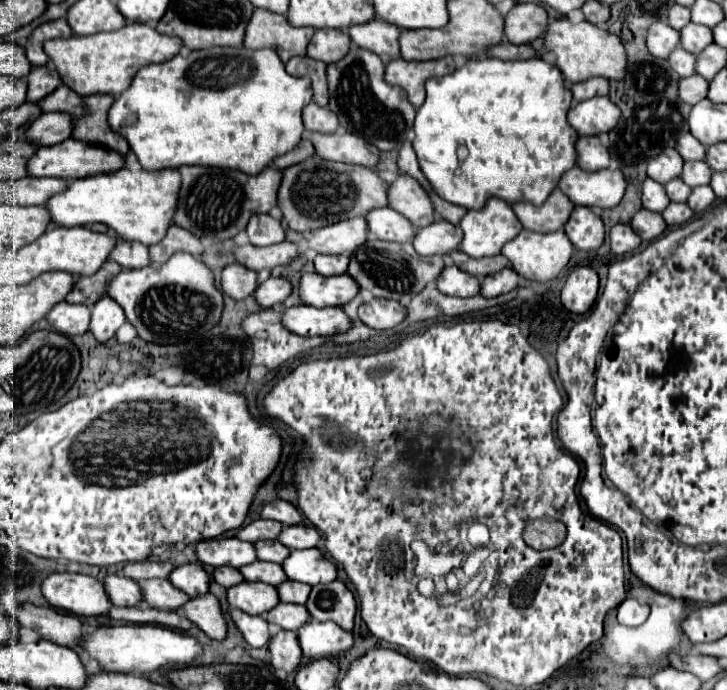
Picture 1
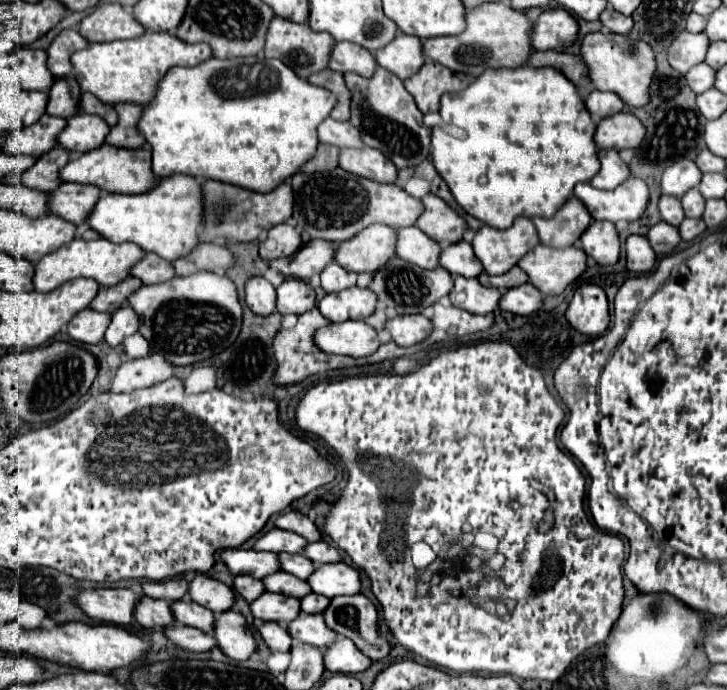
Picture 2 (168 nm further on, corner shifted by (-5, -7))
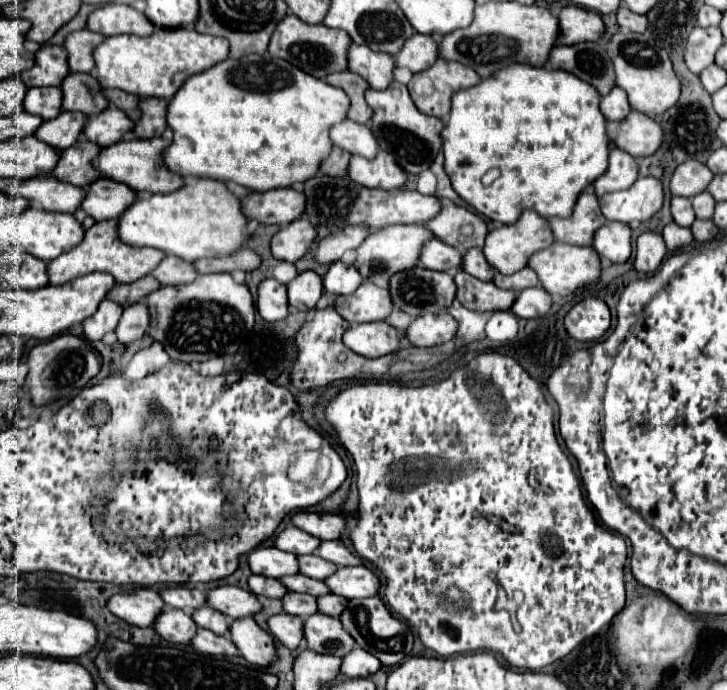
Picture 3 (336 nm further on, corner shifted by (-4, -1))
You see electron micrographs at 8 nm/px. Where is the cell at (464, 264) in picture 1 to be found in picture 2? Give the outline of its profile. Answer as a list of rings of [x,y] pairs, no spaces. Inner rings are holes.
[[[513,266],[511,270],[507,270],[505,274],[501,274],[501,276],[489,276],[489,274],[479,274],[477,276],[477,280],[483,284],[483,286],[493,286],[493,288],[499,288],[501,292],[505,292],[505,290],[509,290],[509,288],[513,288],[513,286],[521,286],[521,284],[525,284],[529,278],[527,278],[527,274],[519,268],[519,266]]]

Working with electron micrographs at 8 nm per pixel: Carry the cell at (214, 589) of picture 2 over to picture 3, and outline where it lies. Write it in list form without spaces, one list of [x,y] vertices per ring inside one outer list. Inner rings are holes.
[[[220,586],[208,592],[208,604],[232,620],[254,616],[262,610],[258,598],[236,586]]]

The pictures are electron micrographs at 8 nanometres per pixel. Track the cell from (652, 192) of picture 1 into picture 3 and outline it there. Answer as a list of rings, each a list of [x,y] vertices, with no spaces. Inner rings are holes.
[[[674,196],[674,198],[672,198],[672,216],[674,216],[674,222],[676,222],[678,226],[690,228],[690,226],[692,226],[692,222],[696,220],[690,198]]]

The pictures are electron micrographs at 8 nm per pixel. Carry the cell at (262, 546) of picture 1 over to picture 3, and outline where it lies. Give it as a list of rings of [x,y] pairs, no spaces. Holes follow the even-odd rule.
[[[310,554],[310,556],[300,556],[298,562],[300,562],[300,572],[302,572],[304,576],[316,578],[316,580],[324,580],[324,578],[332,576],[332,574],[338,570],[332,562],[324,560],[324,558],[320,558],[320,556],[314,556],[314,554]]]

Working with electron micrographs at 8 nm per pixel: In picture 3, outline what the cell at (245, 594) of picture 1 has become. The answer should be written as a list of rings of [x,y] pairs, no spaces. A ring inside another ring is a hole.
[[[288,592],[284,596],[284,612],[306,618],[308,614],[318,614],[318,606],[316,606],[316,598],[310,594],[296,594],[296,592]]]

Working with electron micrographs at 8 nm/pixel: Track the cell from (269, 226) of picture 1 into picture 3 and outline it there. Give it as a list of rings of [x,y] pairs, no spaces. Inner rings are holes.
[[[306,218],[290,222],[272,238],[272,256],[284,262],[298,262],[314,244],[316,226]]]

